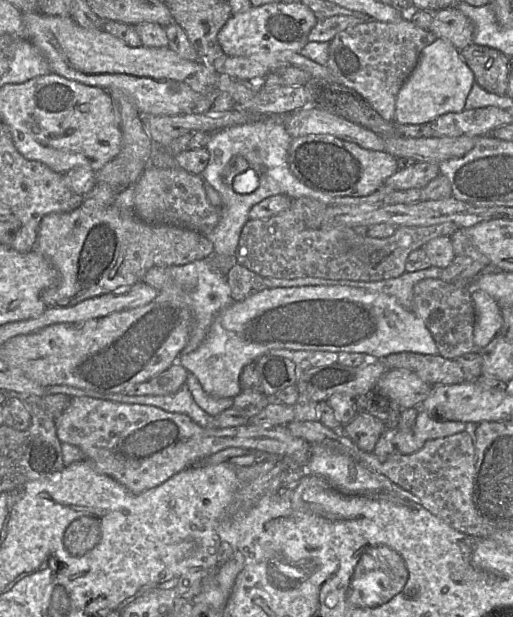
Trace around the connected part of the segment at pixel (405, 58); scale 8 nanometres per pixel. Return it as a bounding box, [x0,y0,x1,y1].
[326,20,436,122]

